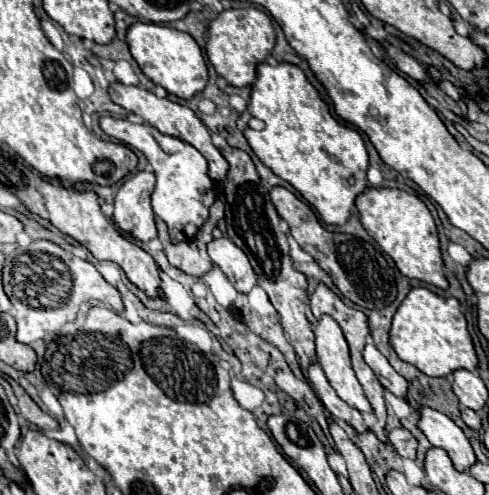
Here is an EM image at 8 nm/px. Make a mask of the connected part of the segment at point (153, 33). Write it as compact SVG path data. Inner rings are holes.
M138 21L128 27L126 43L130 47L134 61L142 69L142 73L156 85L162 85L170 95L190 99L194 93L198 93L206 87L208 69L206 69L200 47L188 33L182 33L182 31L166 27L166 25Z

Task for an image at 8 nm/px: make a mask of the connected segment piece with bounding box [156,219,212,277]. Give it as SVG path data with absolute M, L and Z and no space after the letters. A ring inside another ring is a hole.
M156 219L156 229L158 229L158 239L164 247L164 253L168 257L168 263L186 275L202 277L212 269L212 263L204 257L200 257L200 251L194 241L182 241L182 243L170 243L166 223L162 219Z

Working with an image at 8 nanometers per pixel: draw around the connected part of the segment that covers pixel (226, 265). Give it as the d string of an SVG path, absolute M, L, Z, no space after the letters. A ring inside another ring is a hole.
M214 239L208 243L208 255L214 265L218 265L224 275L230 279L230 283L240 293L248 293L256 283L258 277L246 257L246 253L236 247L230 239Z

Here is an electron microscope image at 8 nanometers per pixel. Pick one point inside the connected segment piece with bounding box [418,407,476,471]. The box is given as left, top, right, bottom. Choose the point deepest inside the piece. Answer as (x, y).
(442, 432)

